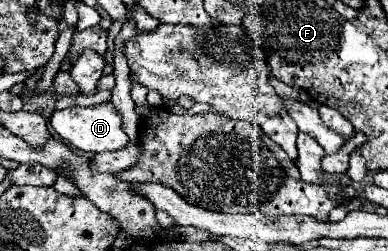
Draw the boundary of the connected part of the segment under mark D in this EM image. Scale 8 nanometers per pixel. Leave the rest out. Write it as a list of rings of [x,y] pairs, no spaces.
[[[110,102],[100,104],[100,106],[90,106],[90,108],[66,108],[66,110],[56,110],[50,118],[50,124],[54,128],[54,132],[70,142],[74,148],[86,150],[86,152],[106,152],[106,150],[120,150],[126,146],[128,136],[122,130],[122,118],[118,116],[118,112],[112,108]]]

